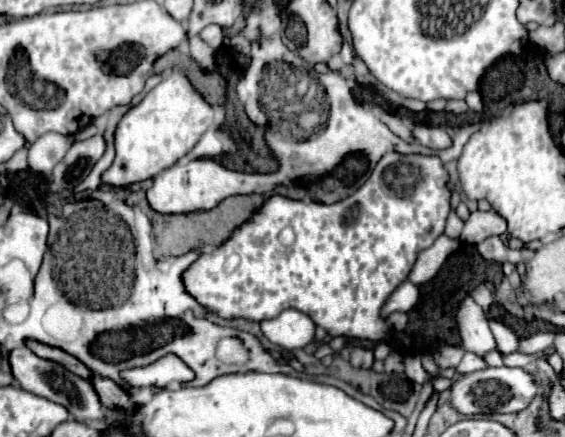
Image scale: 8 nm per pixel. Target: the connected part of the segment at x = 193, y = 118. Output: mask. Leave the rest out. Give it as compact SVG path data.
M172 73L170 77L162 79L136 107L132 107L122 121L118 123L114 131L114 147L116 147L116 157L112 167L102 175L102 181L114 187L126 187L132 183L140 183L150 179L152 175L158 175L166 167L172 167L180 157L184 157L192 147L200 141L200 137L210 129L214 121L214 111L212 107L204 101L202 95L196 93L196 89L190 85L184 73Z

